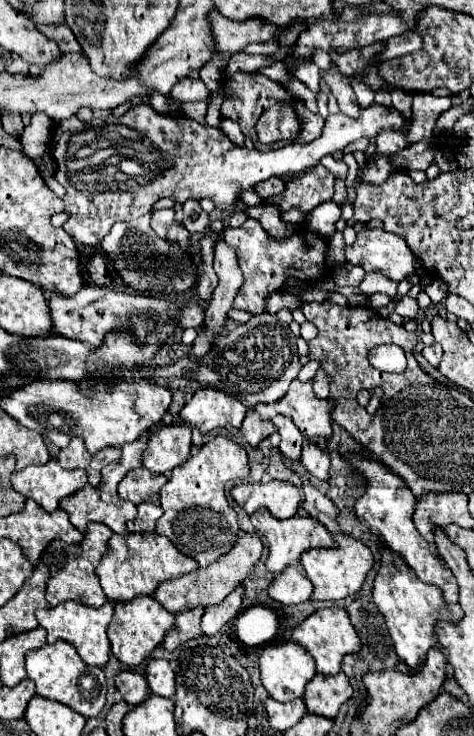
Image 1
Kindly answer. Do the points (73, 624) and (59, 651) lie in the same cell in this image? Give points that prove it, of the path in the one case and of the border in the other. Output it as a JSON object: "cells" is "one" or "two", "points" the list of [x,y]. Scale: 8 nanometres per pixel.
{"cells":"two","points":[[47,643],[54,643],[58,640],[69,642],[71,645],[74,645],[79,657],[87,665],[102,668]]}

